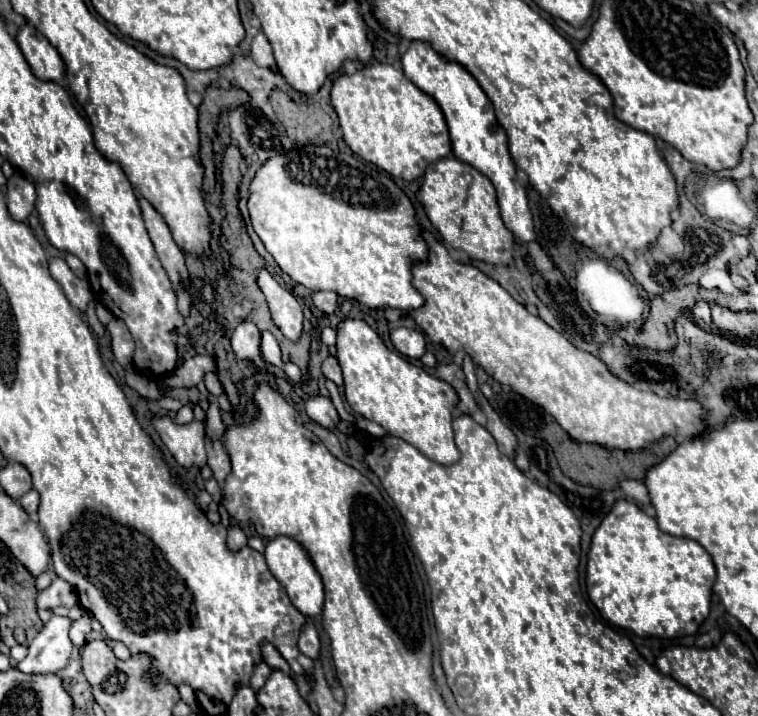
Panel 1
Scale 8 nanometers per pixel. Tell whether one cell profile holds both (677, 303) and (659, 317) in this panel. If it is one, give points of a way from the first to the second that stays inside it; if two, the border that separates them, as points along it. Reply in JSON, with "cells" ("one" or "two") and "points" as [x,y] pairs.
{"cells":"one","points":[[668,311]]}

